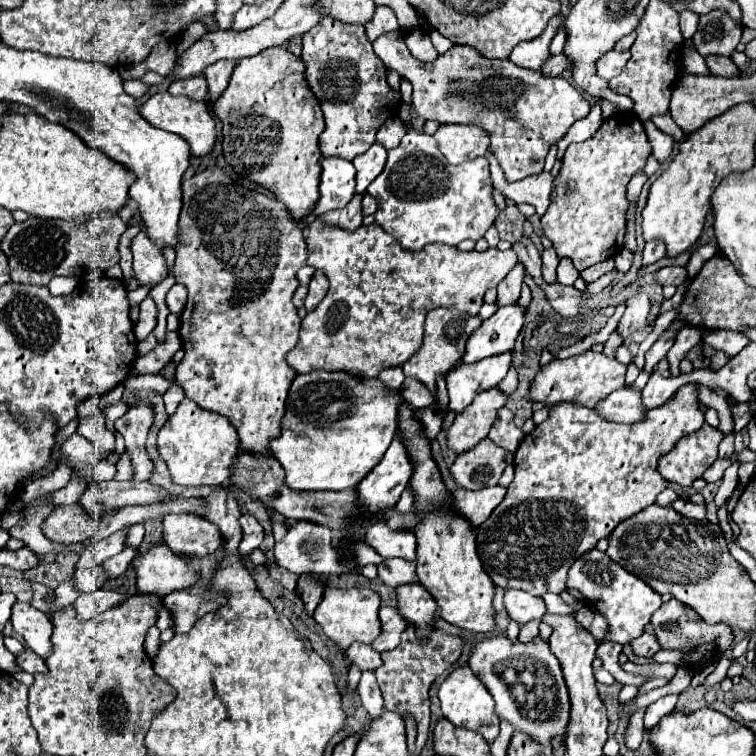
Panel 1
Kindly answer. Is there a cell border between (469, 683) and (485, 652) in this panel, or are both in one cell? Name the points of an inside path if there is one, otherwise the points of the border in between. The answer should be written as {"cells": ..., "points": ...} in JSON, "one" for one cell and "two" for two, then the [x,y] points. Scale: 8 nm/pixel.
{"cells":"two","points":[[467,667],[473,671],[473,674],[477,675],[477,678],[481,680],[491,693],[495,701],[494,709],[500,721]]}

